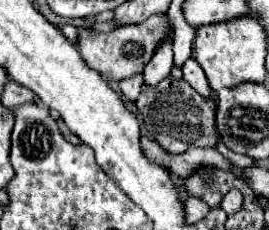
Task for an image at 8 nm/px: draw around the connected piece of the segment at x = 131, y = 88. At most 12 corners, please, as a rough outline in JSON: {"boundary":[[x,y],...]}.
{"boundary":[[140,76],[122,80],[120,90],[124,98],[136,102],[140,88]]}

